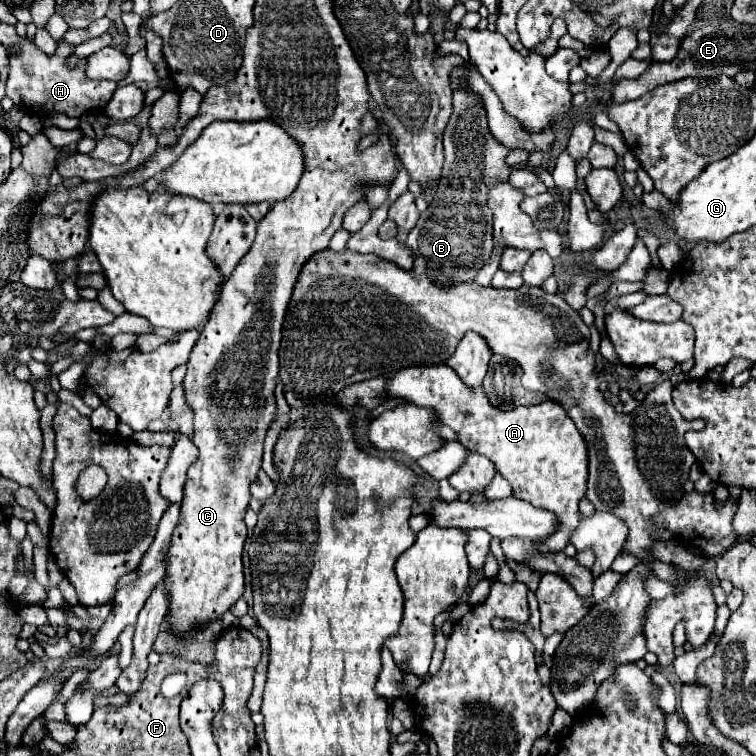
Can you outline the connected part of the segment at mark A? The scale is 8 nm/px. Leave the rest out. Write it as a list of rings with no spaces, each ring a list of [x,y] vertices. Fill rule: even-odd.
[[[413,366],[399,370],[389,376],[387,382],[387,398],[407,398],[415,406],[429,408],[437,414],[437,418],[447,424],[451,430],[457,432],[457,440],[473,452],[485,454],[489,460],[493,460],[495,470],[509,480],[513,486],[513,496],[523,498],[537,508],[545,508],[549,512],[555,512],[557,522],[561,528],[543,541],[534,541],[535,550],[541,554],[547,552],[563,552],[565,546],[571,542],[571,534],[579,526],[579,502],[587,492],[587,444],[583,436],[577,432],[575,424],[567,416],[567,412],[555,404],[555,402],[543,402],[539,406],[519,406],[515,410],[499,410],[493,406],[483,390],[483,386],[471,388],[461,382],[461,378],[451,370],[449,366]]]

